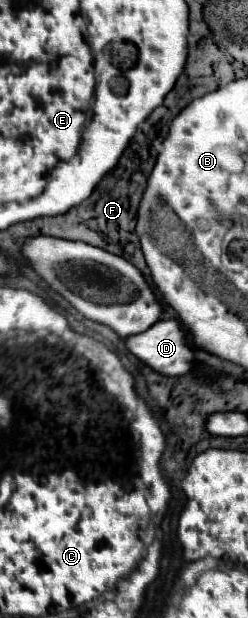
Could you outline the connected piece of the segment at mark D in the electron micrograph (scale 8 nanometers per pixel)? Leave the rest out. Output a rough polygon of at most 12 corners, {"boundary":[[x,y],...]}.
{"boundary":[[177,320],[125,338],[129,352],[165,376],[191,374],[195,348]]}

